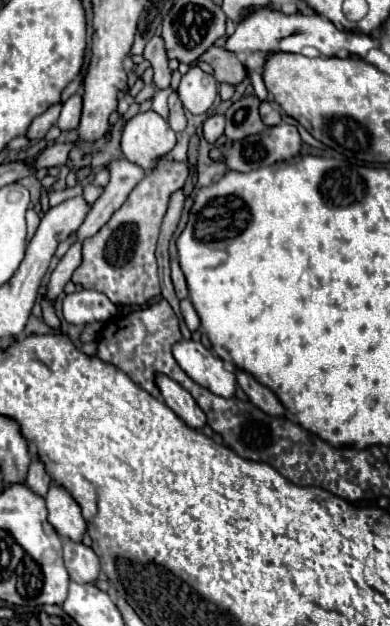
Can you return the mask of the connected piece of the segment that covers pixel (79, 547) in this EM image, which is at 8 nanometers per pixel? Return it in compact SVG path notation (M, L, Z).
M68 537L62 539L62 545L64 545L64 563L66 571L70 573L70 579L76 583L94 583L100 573L100 561L96 553L88 545L72 541Z

